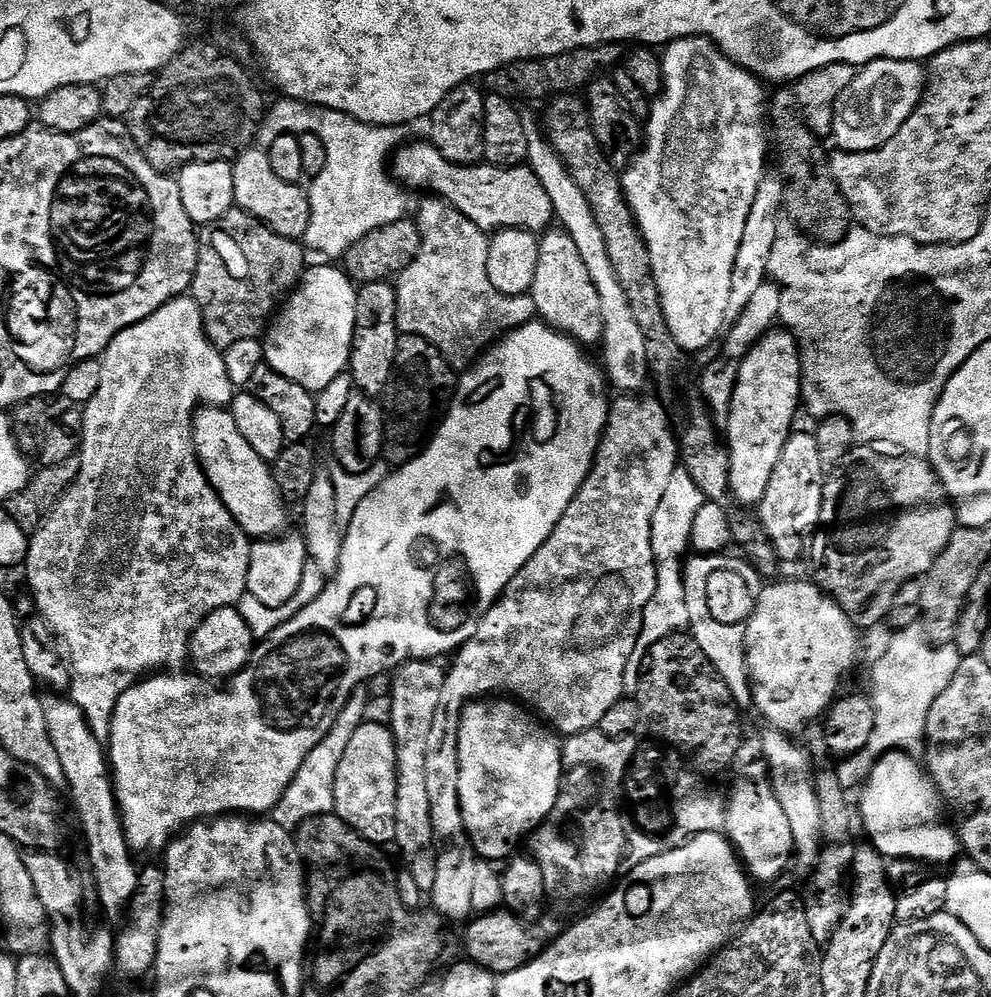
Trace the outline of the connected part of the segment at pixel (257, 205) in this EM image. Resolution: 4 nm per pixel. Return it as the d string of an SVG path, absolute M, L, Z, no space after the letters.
M253 146L247 152L240 153L232 164L232 169L234 170L235 207L241 212L249 212L254 219L262 221L267 228L272 228L286 238L297 242L303 241L306 230L310 226L310 202L307 191L300 184L282 182L282 178L278 178L278 174L274 174L270 166L267 151L260 146Z

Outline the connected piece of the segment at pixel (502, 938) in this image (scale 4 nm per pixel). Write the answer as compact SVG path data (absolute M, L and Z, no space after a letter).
M495 910L477 915L467 925L469 928L464 932L464 948L468 951L465 952L467 959L473 964L496 973L497 977L518 970L535 956L541 956L544 949L564 933L565 921L562 922L558 917L548 915L541 915L540 919L528 923L525 923L515 912L507 910Z

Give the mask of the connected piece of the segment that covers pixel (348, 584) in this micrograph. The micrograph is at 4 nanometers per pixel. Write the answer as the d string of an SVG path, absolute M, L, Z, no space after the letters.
M531 322L509 332L499 341L498 346L487 353L488 357L485 355L482 362L459 377L456 395L452 397L452 406L431 444L407 464L389 471L383 482L366 498L362 498L362 502L358 502L352 519L346 524L338 570L336 575L325 583L322 594L318 594L318 598L314 598L314 602L310 602L306 610L298 610L294 618L282 622L278 630L261 639L253 647L248 665L231 677L227 686L221 686L191 671L188 673L188 670L168 670L163 674L152 674L143 680L137 680L130 690L120 695L112 715L112 725L108 727L106 755L110 761L111 780L115 787L120 820L133 853L163 853L173 837L189 826L209 818L224 818L229 814L256 814L252 812L271 813L306 762L310 750L314 750L314 746L322 743L337 727L344 703L354 689L368 682L364 680L371 676L380 676L383 672L395 673L396 669L411 659L436 660L444 658L440 656L451 657L459 652L460 647L476 633L481 618L500 599L505 586L518 575L522 566L526 566L526 562L530 562L530 558L534 558L546 538L550 538L554 526L558 526L562 514L566 514L566 506L570 506L592 468L608 421L610 400L601 365L584 356L584 352L585 349L571 336L566 336L543 322Z

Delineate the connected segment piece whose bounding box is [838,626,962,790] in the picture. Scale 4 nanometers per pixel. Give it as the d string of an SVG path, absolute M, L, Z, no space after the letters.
M920 626L899 629L872 668L870 699L874 706L874 734L870 734L870 742L866 742L858 754L839 761L840 781L846 790L859 789L887 752L907 752L913 758L925 755L930 708L938 702L938 694L954 682L962 657L955 643L935 648L923 631Z

